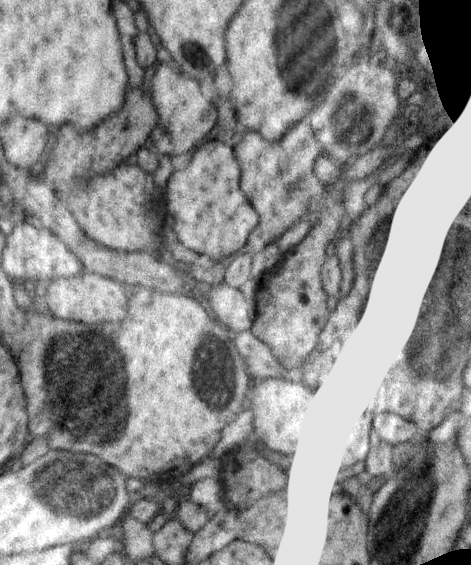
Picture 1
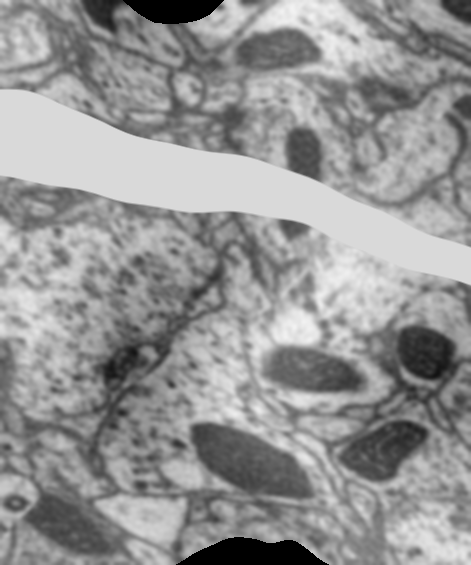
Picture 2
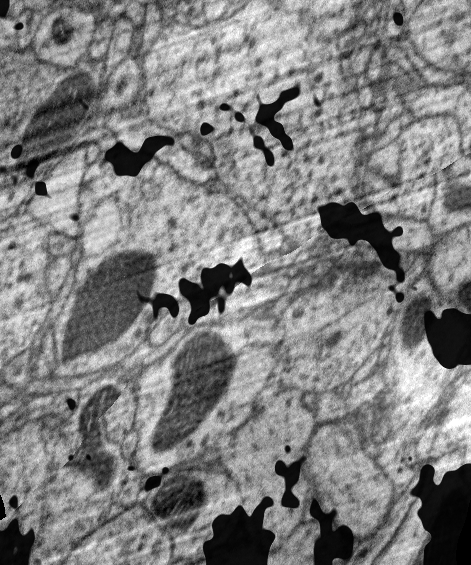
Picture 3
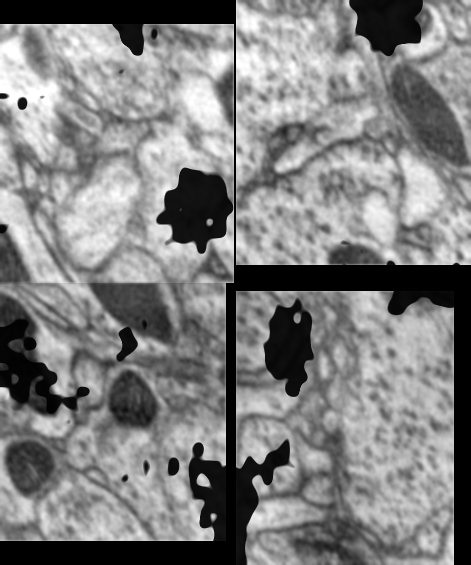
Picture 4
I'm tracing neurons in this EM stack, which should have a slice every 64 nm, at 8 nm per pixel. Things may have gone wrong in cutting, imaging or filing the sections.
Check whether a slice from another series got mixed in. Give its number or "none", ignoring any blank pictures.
1

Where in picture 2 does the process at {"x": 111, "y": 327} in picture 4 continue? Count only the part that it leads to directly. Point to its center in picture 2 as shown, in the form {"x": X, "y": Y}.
{"x": 186, "y": 430}

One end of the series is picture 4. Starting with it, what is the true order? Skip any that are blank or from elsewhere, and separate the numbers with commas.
4, 3, 2

